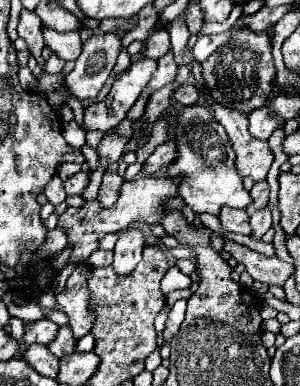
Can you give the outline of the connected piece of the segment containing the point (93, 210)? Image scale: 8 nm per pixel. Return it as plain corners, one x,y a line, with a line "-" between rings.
156,173
152,177
138,177
134,181
122,183
120,197
116,205
110,209
104,209
98,201
88,201
82,207
68,207
58,217
58,227
68,235
68,245
72,247
68,263
74,265
84,263
98,249
98,241
108,233
118,233
136,223
146,223
146,225
160,223
160,219
166,213
166,201
180,197
178,187
180,187
180,177
168,177
166,173

